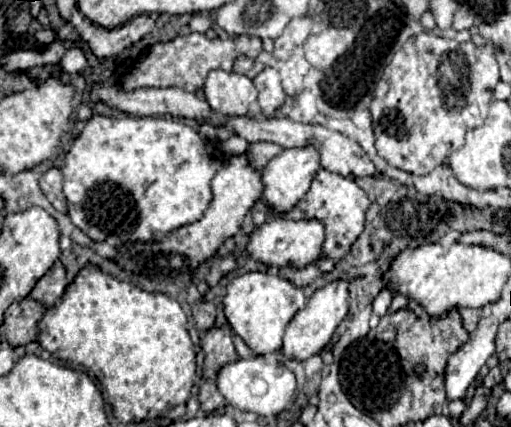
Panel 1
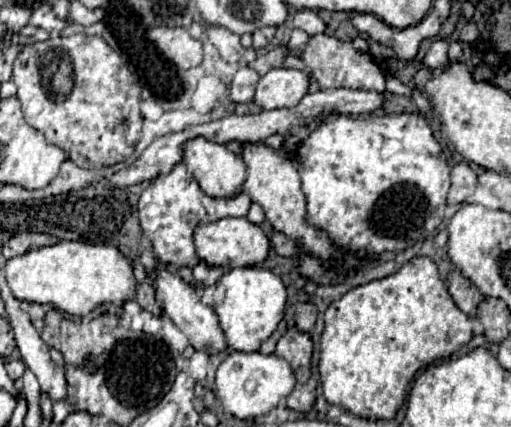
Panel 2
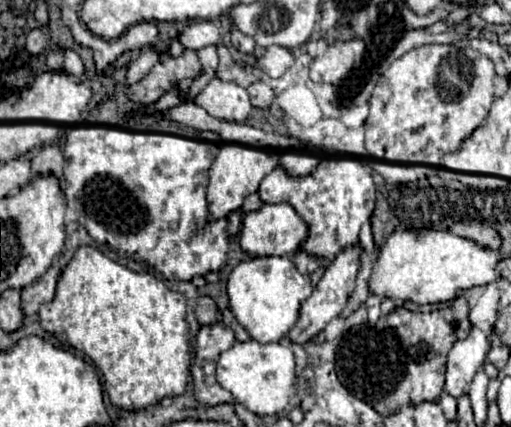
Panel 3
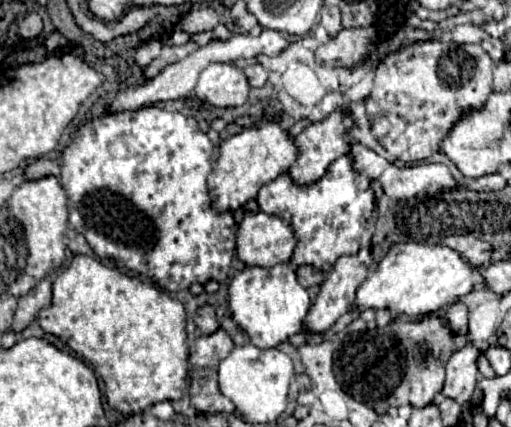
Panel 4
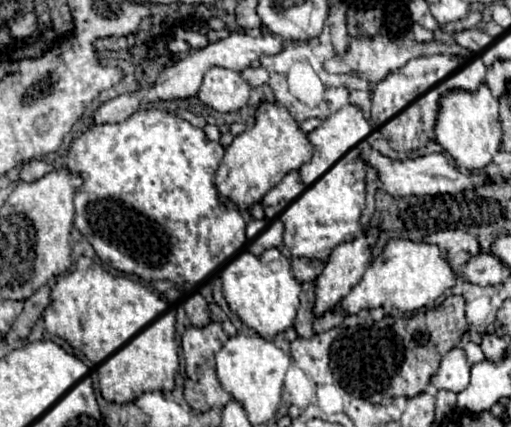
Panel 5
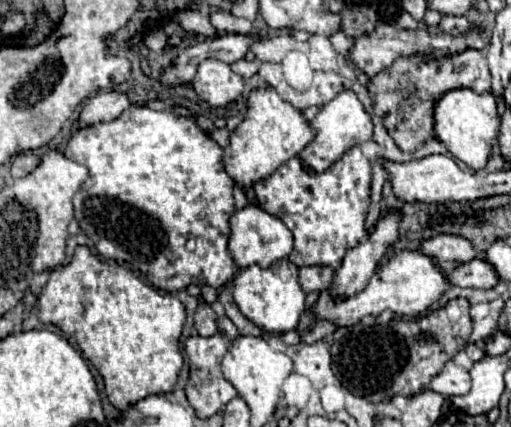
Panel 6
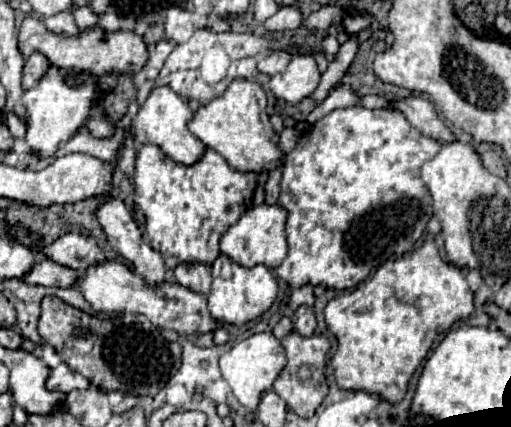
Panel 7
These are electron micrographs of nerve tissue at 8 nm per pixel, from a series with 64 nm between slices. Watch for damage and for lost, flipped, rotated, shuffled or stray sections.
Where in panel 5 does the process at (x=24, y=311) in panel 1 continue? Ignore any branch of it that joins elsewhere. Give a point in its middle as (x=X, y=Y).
(x=4, y=314)

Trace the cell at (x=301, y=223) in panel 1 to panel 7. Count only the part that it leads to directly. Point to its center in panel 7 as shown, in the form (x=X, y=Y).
(x=258, y=238)

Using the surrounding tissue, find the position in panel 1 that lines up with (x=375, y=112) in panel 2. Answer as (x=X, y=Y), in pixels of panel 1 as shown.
(x=135, y=112)

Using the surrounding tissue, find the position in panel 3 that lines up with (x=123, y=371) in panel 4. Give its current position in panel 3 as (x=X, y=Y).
(x=124, y=364)

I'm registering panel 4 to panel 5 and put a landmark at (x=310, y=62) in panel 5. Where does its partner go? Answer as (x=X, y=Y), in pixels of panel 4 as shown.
(x=305, y=56)

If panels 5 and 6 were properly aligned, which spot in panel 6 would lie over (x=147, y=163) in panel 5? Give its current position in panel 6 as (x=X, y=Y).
(x=144, y=159)

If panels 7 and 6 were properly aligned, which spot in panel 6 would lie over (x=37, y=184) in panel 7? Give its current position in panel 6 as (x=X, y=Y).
(x=473, y=184)

